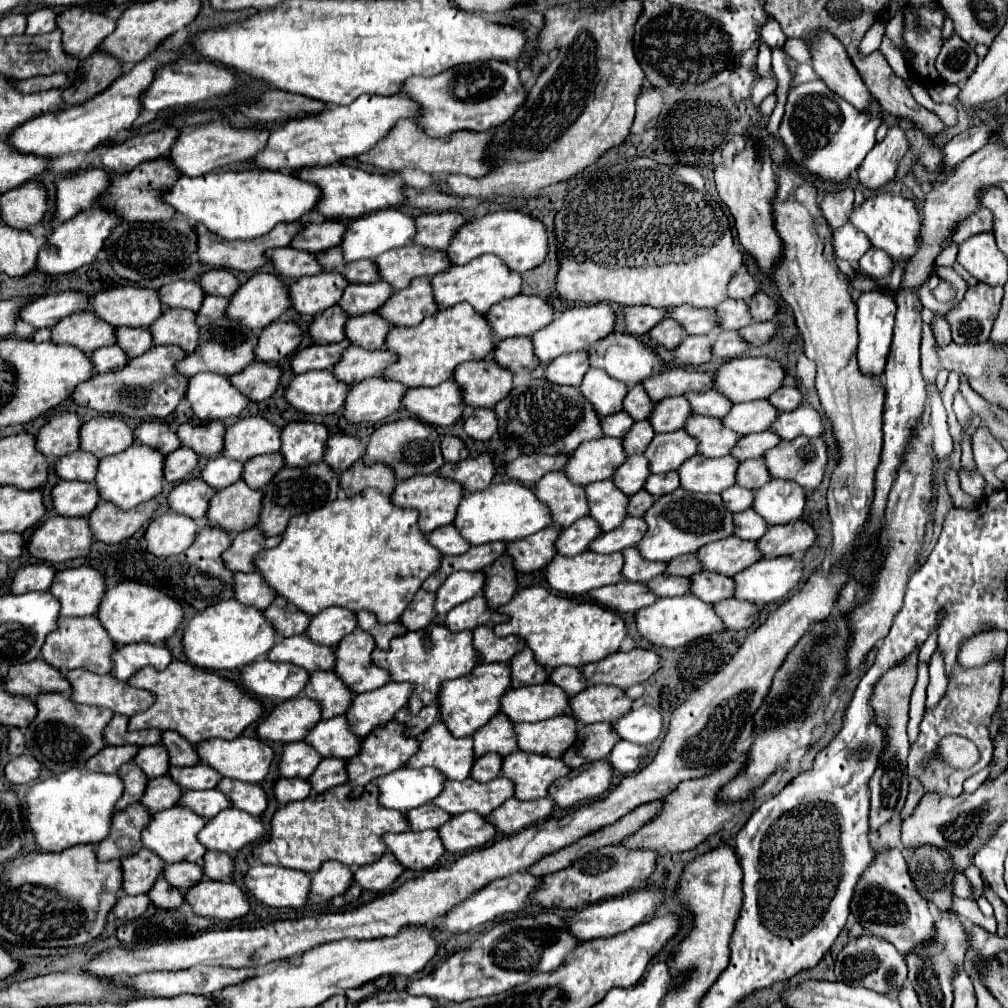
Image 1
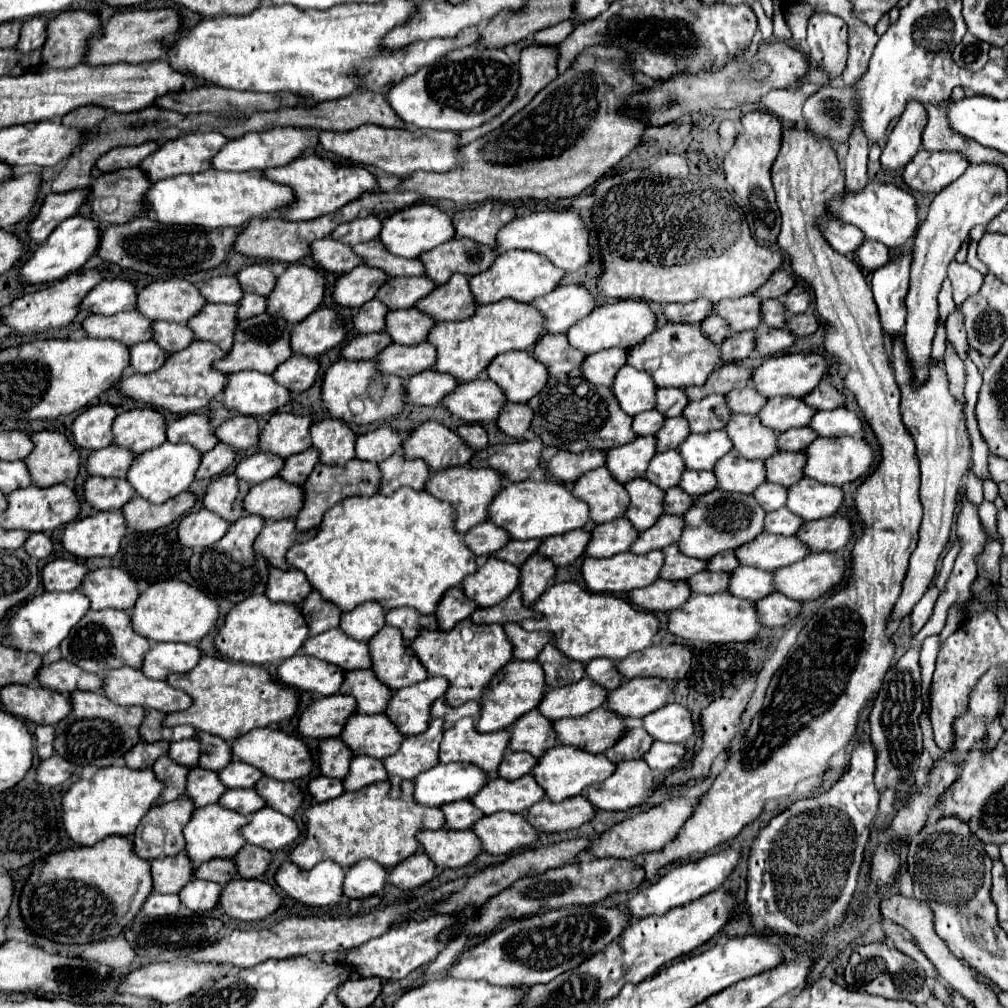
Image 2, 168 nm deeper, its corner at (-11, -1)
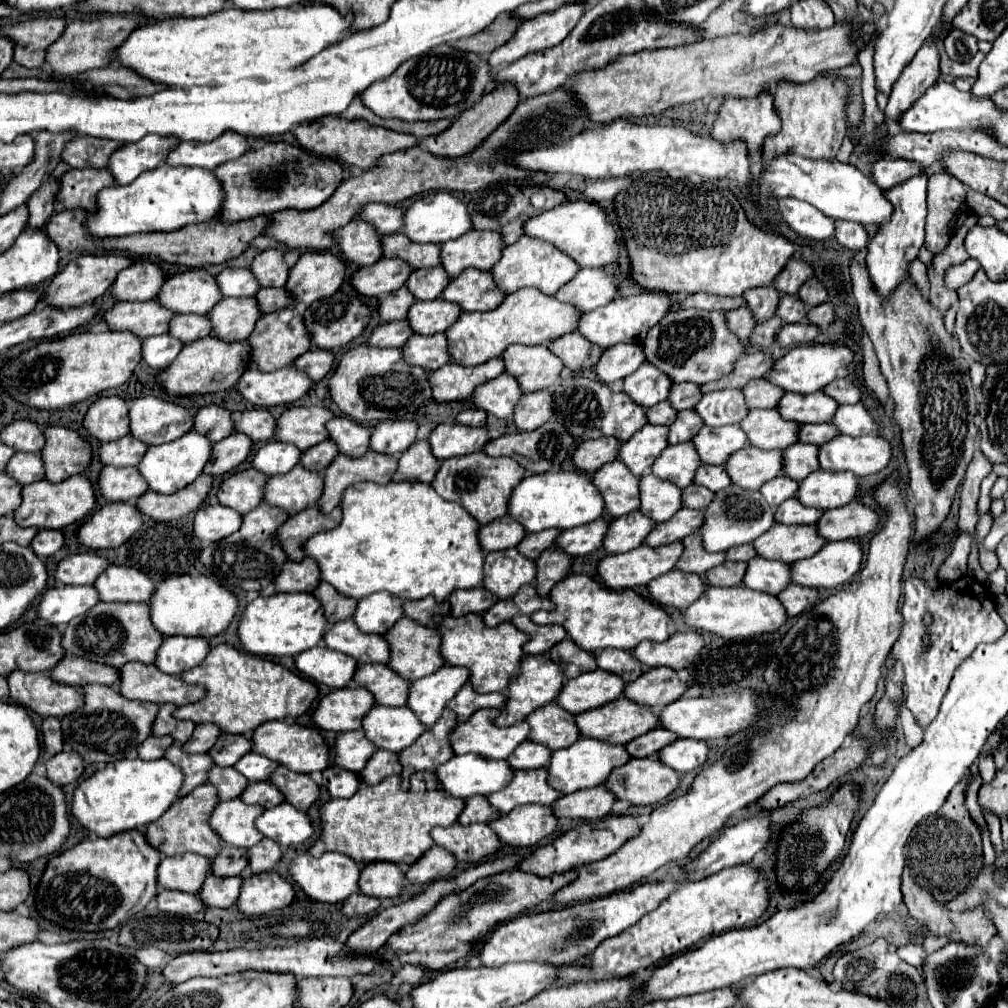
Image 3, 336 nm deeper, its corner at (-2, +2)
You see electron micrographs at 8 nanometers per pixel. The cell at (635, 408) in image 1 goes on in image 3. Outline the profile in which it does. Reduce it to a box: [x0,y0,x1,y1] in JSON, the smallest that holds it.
[668,383,702,411]

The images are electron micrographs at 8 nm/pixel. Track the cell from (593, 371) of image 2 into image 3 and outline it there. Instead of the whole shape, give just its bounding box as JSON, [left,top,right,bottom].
[596,343,646,383]

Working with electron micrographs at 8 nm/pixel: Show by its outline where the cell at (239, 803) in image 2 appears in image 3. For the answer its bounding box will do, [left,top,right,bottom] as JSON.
[240,781,284,807]

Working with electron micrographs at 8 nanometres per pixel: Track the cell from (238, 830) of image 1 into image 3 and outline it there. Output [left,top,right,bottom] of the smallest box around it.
[256,803,314,847]

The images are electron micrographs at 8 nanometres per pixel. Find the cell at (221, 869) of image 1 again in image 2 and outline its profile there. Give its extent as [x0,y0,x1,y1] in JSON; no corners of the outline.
[235,844,271,878]

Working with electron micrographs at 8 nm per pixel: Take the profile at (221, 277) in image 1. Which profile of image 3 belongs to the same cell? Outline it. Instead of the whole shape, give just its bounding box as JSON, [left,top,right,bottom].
[250,249,290,287]

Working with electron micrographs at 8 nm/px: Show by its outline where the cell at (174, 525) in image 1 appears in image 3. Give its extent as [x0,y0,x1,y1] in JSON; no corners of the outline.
[194,505,242,541]

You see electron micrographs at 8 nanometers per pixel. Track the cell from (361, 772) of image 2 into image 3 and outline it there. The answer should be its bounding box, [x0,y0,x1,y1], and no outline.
[360,749,402,785]

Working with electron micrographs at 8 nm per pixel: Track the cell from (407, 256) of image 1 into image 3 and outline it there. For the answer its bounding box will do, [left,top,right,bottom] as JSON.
[442,229,504,277]

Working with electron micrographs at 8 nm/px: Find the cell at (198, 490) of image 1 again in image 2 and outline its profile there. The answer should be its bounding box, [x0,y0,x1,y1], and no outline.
[201,474,245,524]

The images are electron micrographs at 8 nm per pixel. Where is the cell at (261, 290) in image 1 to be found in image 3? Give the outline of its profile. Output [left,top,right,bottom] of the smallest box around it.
[290,253,346,305]

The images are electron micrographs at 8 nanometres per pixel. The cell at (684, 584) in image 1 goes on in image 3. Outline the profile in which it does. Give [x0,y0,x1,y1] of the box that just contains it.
[706,561,748,587]

